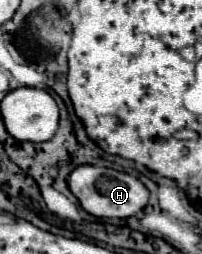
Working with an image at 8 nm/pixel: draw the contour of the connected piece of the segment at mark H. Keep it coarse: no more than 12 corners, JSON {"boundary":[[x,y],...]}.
{"boundary":[[78,166],[68,188],[98,218],[130,218],[146,186],[124,172]]}

